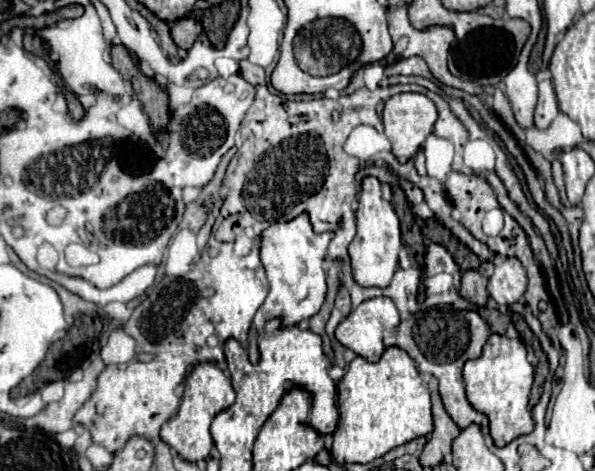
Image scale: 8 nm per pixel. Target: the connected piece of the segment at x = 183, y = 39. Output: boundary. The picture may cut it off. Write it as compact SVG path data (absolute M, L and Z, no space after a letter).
M182 17L182 19L176 19L172 25L170 25L170 33L172 33L172 39L174 43L180 47L180 49L190 49L192 43L198 39L198 35L202 33L202 25L194 19L194 17Z

